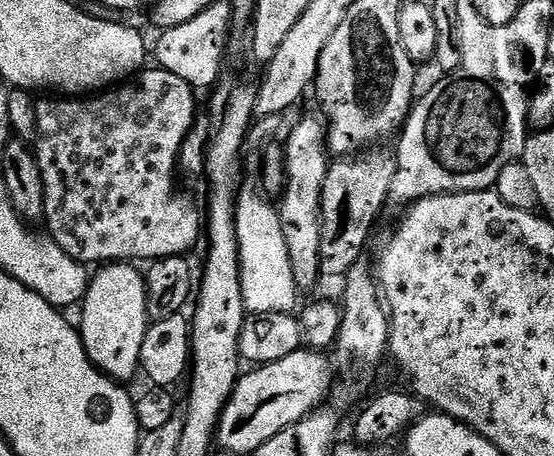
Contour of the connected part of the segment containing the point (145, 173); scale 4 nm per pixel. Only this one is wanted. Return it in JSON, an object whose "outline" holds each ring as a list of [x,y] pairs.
{"outline":[[[144,69],[130,81],[108,89],[102,93],[92,94],[90,97],[43,97],[35,104],[37,109],[37,129],[33,140],[35,160],[41,169],[41,181],[45,191],[45,209],[42,222],[47,223],[46,234],[61,249],[77,263],[84,265],[106,265],[116,261],[139,261],[147,259],[154,261],[173,257],[174,255],[186,256],[187,251],[195,247],[195,242],[201,239],[201,215],[195,212],[195,203],[187,195],[175,195],[175,175],[179,165],[179,151],[186,141],[191,128],[197,122],[195,116],[196,92],[181,77],[162,69]]]}

